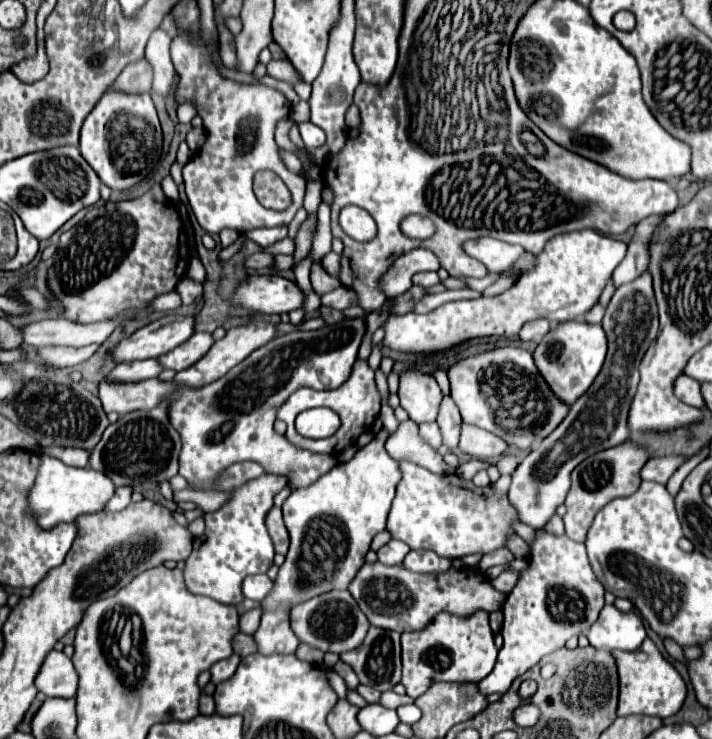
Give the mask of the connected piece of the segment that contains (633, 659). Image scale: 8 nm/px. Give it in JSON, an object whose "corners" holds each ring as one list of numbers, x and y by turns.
{"corners":[[646,639,636,651,614,651,620,673,620,701,618,715,654,715,660,719,672,717,680,711,686,699,686,683,680,673,662,657,652,639]]}

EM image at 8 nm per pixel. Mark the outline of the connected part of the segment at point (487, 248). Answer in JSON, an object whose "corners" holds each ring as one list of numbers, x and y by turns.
{"corners":[[478,237,464,243,464,251,486,265,490,273,500,273,508,267,512,267,524,249,520,245,508,245,504,241,492,239,492,237]]}

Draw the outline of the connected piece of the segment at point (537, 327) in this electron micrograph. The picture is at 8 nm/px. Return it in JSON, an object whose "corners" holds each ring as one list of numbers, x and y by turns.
{"corners":[[540,319,540,321,530,321,522,327,520,331,520,339,522,341,540,341,544,333,550,331,550,323,546,319]]}

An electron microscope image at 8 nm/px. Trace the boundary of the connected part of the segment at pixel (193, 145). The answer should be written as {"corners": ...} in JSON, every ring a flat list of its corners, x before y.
{"corners":[[192,127,190,133,186,135,186,143,188,143,190,151,194,151,194,153,204,145,204,141,206,141,206,133,202,127]]}

